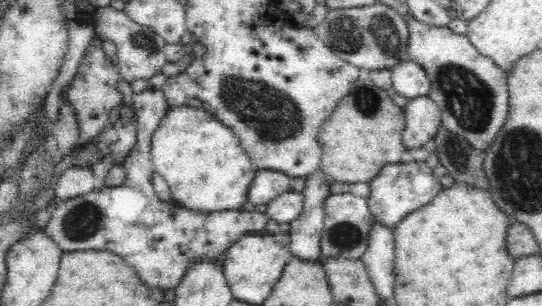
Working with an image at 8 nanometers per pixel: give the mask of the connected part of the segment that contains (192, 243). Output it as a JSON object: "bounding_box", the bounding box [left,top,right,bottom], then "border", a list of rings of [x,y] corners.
{"bounding_box":[41,85,268,288],"border":[[[150,85],[133,98],[137,114],[136,145],[120,163],[126,173],[125,183],[113,187],[104,185],[77,197],[56,200],[50,219],[41,230],[63,253],[88,250],[113,252],[121,256],[149,288],[177,288],[187,267],[191,267],[199,255],[219,259],[219,255],[225,253],[243,233],[264,233],[268,217],[256,210],[193,211],[173,199],[161,201],[151,184],[154,167],[150,146],[151,135],[161,117],[167,113],[169,103],[160,88]]]}

